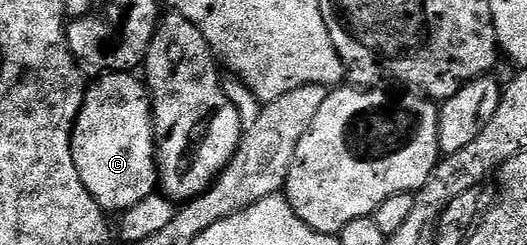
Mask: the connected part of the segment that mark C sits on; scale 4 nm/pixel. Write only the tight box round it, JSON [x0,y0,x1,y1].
[72,71,158,213]

